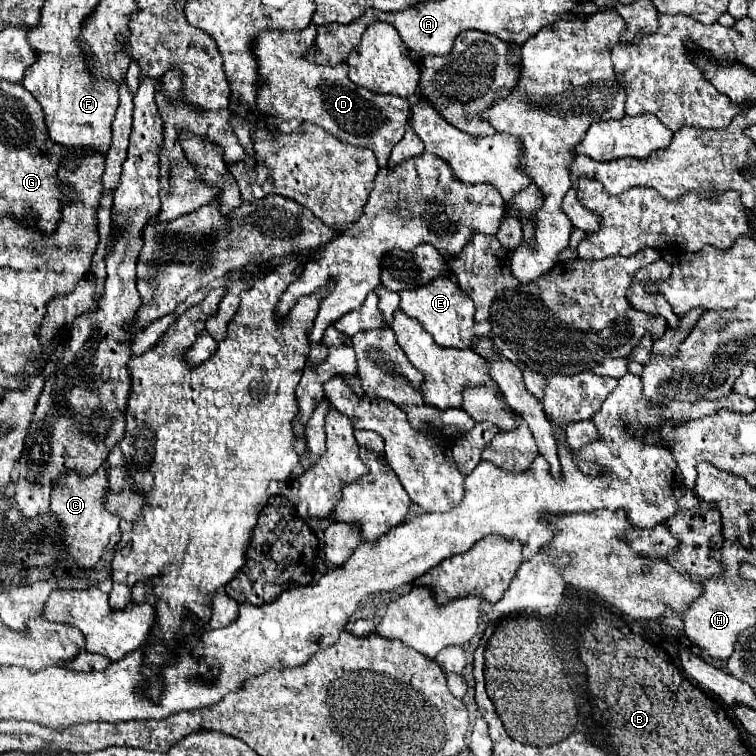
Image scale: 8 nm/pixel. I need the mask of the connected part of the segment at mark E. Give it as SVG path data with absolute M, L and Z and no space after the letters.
M452 276L436 278L436 282L428 282L428 286L420 286L416 290L402 290L400 292L400 308L410 318L416 318L422 328L434 338L440 346L452 348L470 348L474 340L474 302L456 286Z

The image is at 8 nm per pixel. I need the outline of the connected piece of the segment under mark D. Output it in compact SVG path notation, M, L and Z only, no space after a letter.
M316 26L300 32L268 30L254 38L252 50L258 60L258 112L278 130L296 132L300 122L310 120L342 142L370 148L380 168L388 162L390 150L406 132L410 102L392 94L374 94L358 88L348 78L348 66L318 66L304 58L316 38Z

